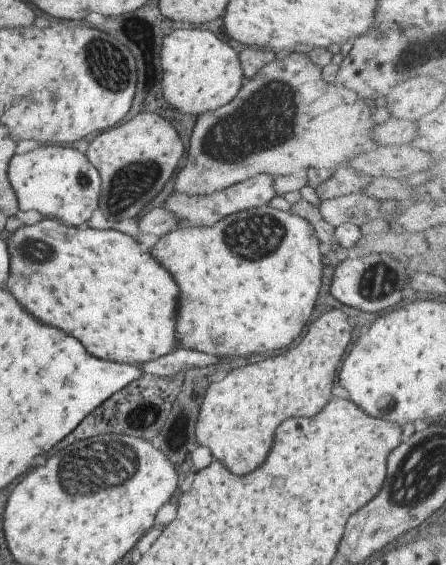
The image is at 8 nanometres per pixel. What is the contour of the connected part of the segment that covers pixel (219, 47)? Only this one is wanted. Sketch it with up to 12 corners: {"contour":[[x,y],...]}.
{"contour":[[203,29],[161,41],[161,95],[185,115],[237,95],[238,51]]}

